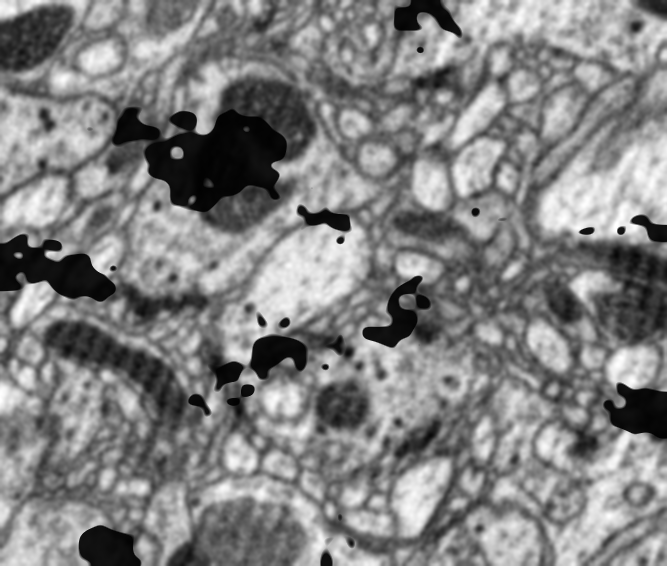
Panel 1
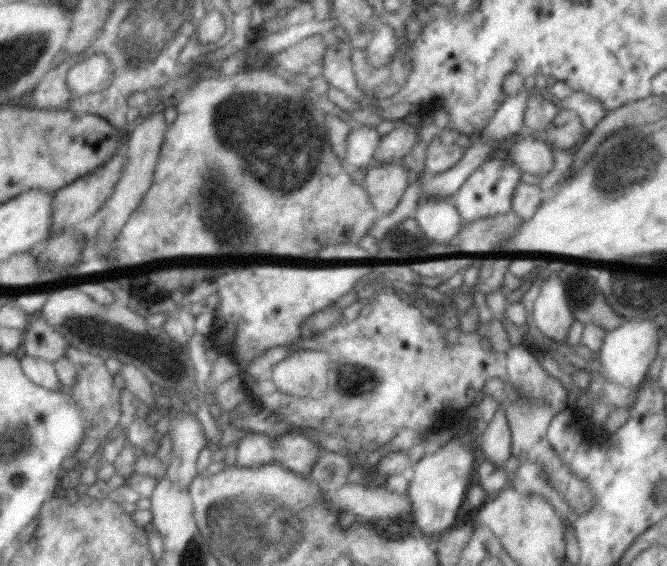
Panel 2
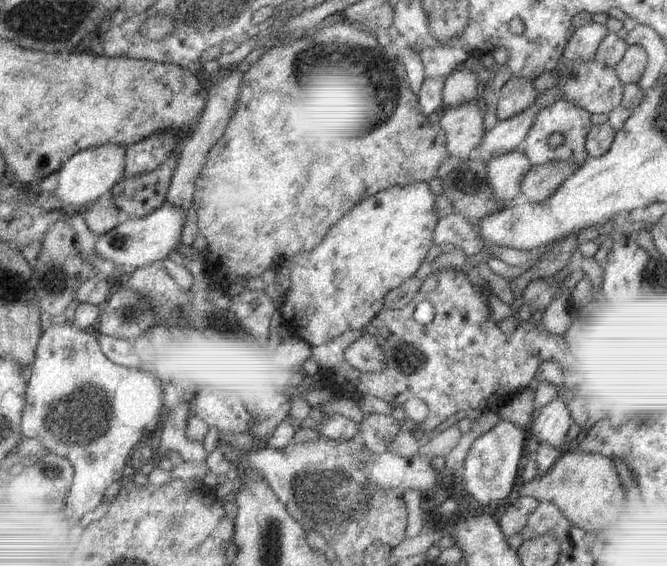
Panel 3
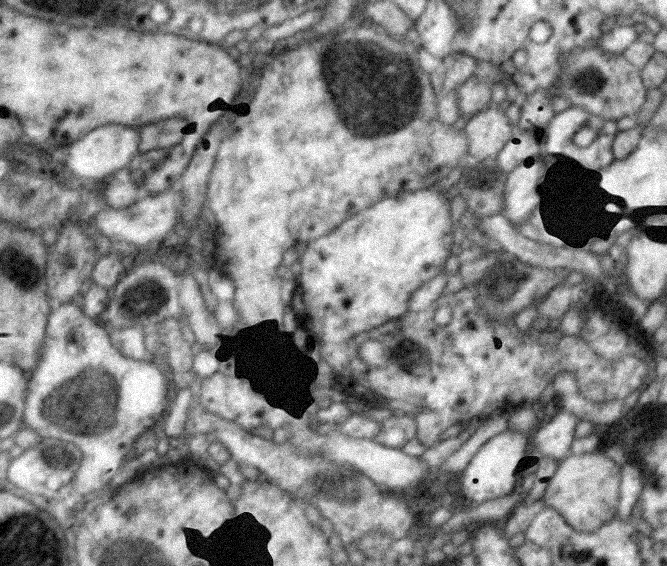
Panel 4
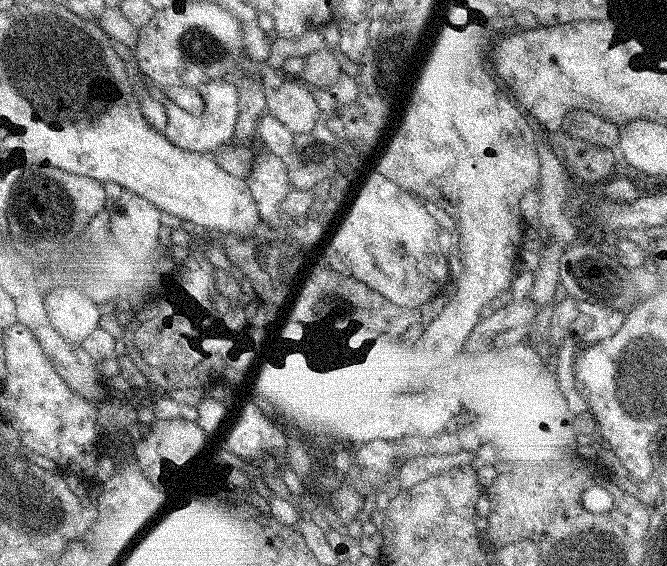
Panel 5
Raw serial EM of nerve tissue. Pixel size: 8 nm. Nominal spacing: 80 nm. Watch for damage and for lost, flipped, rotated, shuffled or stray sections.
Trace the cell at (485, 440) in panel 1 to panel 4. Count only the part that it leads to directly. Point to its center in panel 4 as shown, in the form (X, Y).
(555, 439)

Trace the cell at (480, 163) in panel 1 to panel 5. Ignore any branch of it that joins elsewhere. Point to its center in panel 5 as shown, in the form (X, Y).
(201, 134)

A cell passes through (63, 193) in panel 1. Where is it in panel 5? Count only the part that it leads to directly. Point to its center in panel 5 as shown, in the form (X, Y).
(649, 147)

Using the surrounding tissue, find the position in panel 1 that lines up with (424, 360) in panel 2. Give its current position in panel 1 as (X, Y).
(404, 383)

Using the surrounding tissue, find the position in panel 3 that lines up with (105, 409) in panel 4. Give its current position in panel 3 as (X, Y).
(100, 420)

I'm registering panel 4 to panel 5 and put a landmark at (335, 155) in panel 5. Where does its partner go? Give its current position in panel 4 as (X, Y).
(449, 178)

